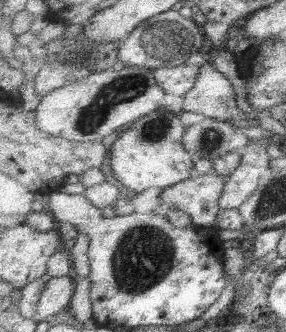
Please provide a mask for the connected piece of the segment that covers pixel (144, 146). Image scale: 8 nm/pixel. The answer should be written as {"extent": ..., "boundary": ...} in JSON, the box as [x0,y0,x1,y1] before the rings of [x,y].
{"extent":[108,107,197,195],"boundary":[[[160,107],[155,112],[139,119],[137,124],[133,124],[129,130],[125,130],[123,136],[117,140],[117,144],[113,144],[108,164],[110,164],[119,184],[129,195],[143,192],[147,188],[166,189],[174,187],[176,184],[197,175],[193,169],[195,168],[195,159],[191,157],[190,153],[187,153],[183,146],[183,137],[189,127],[181,122],[180,115],[181,112],[173,112]]]}

